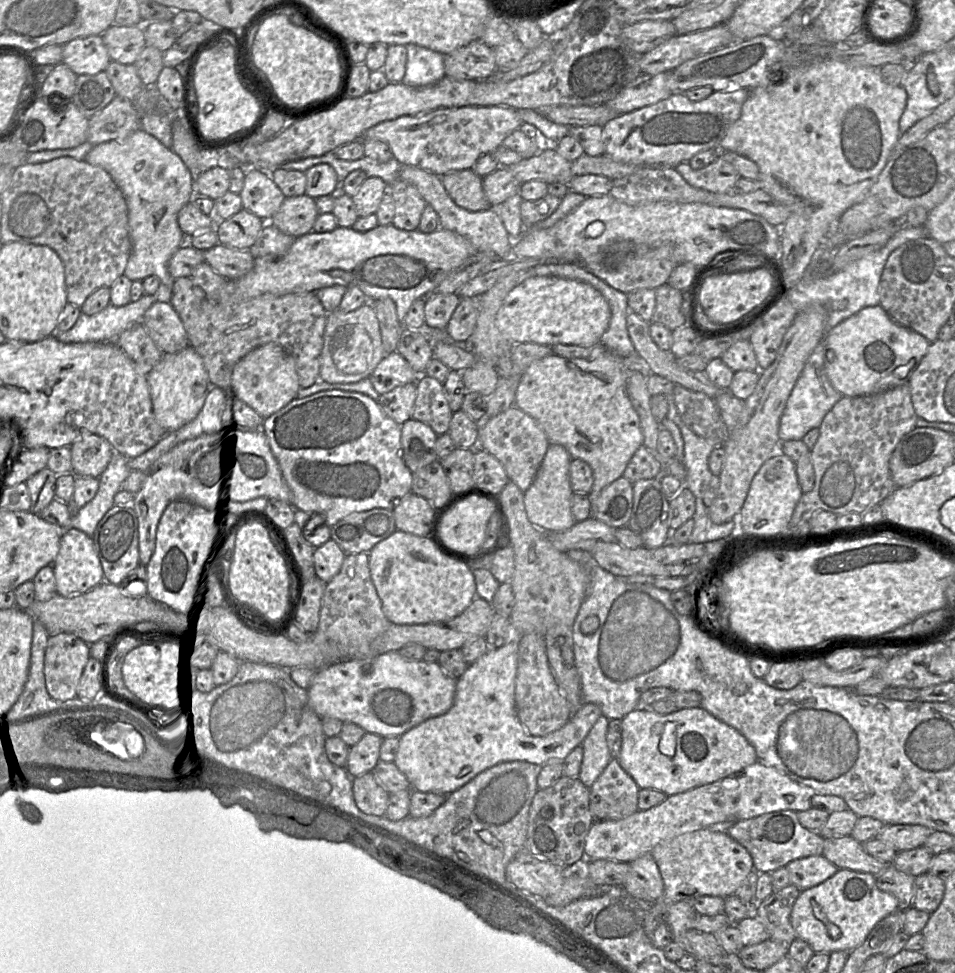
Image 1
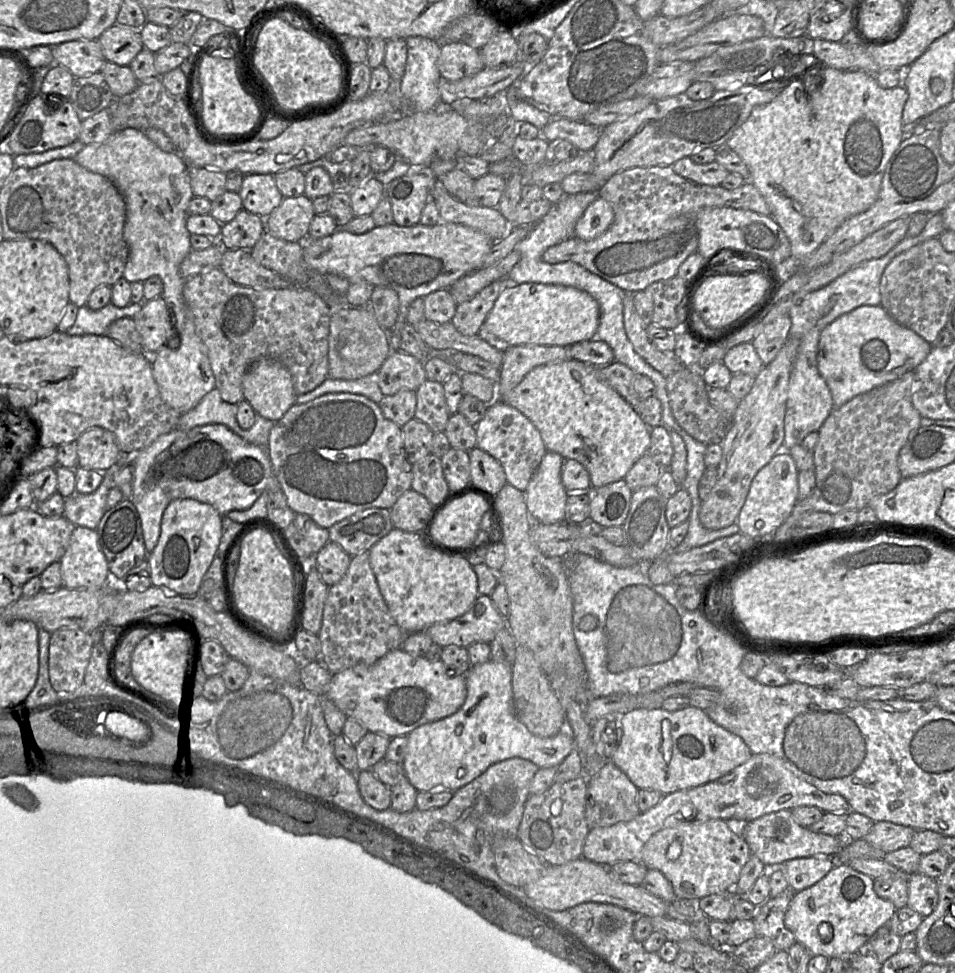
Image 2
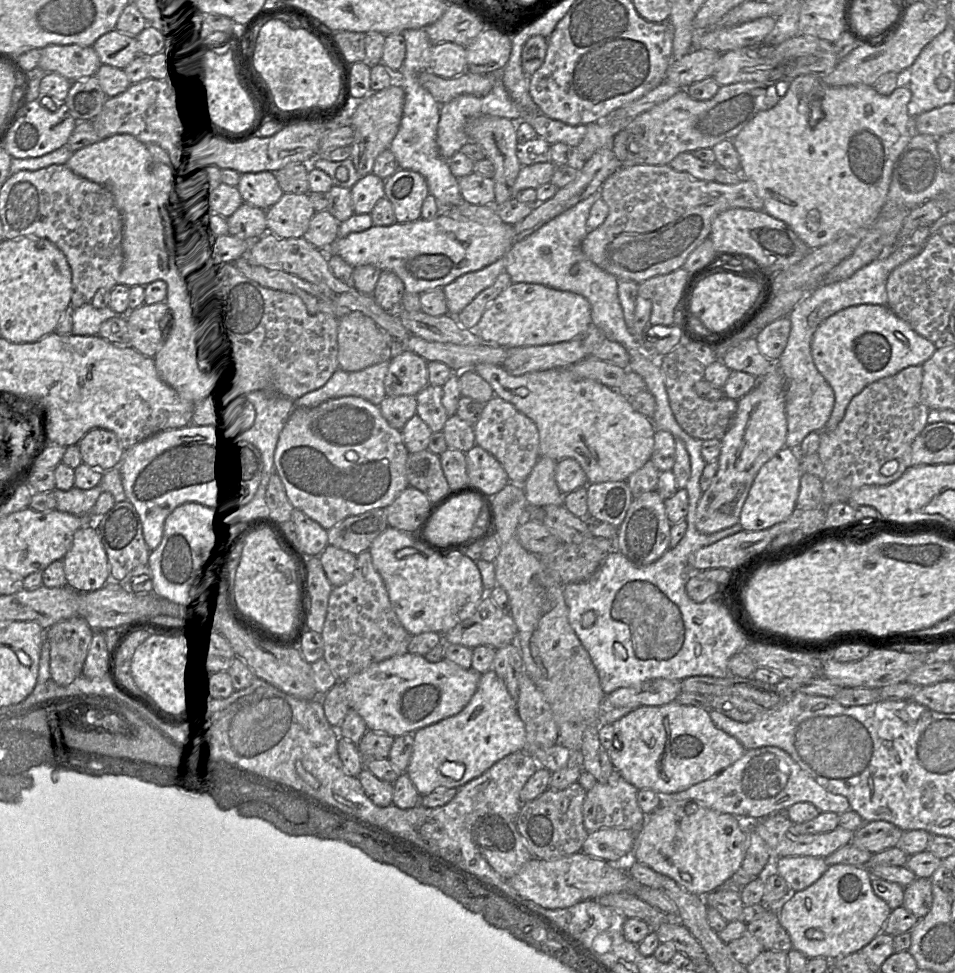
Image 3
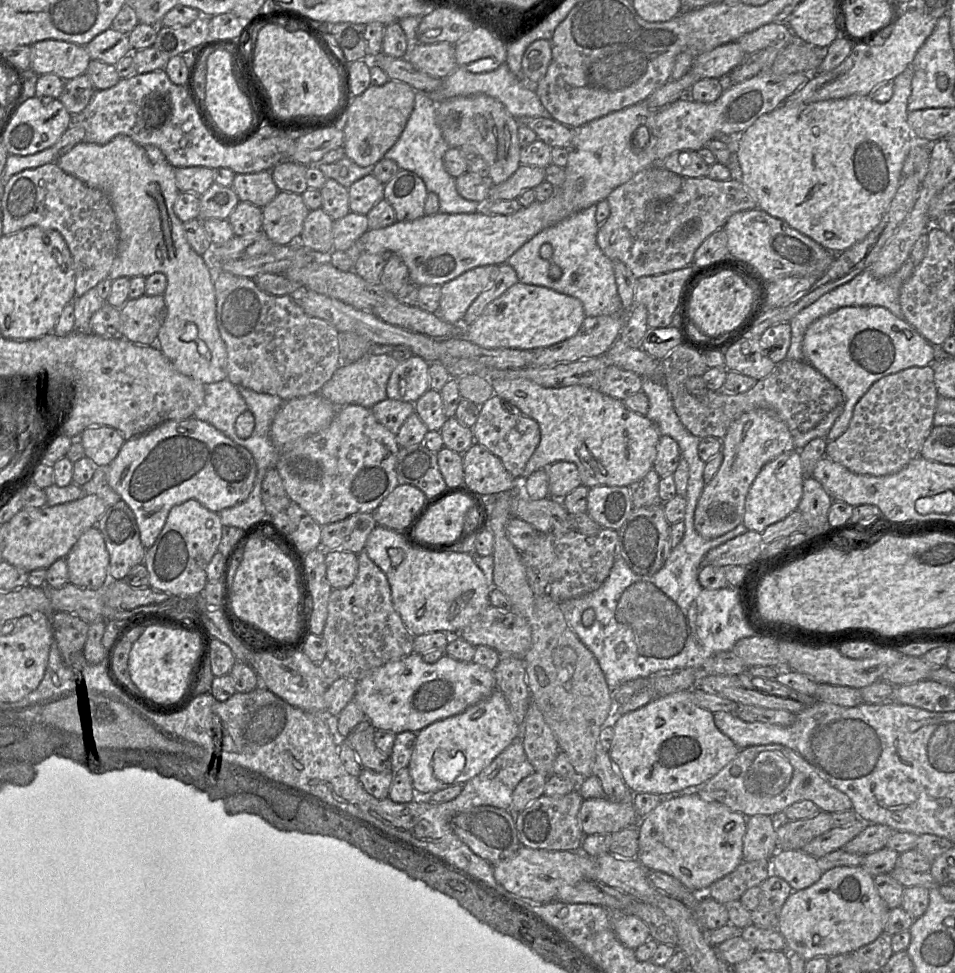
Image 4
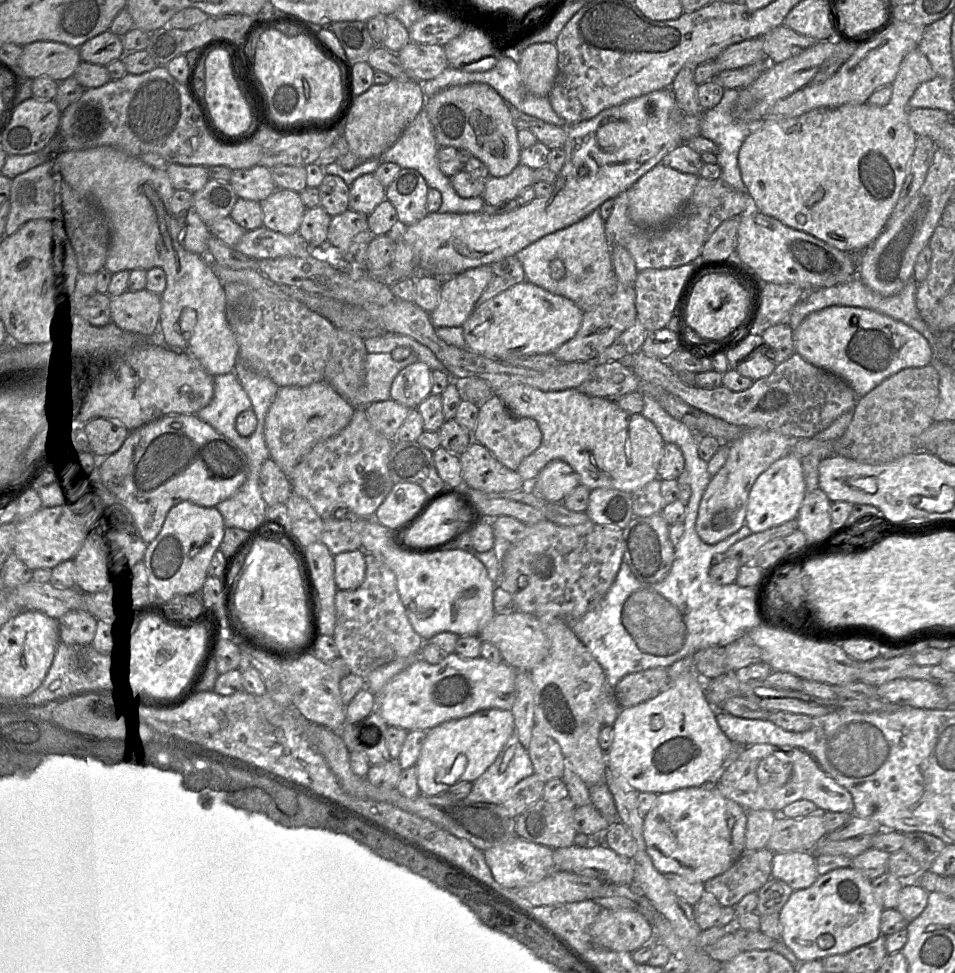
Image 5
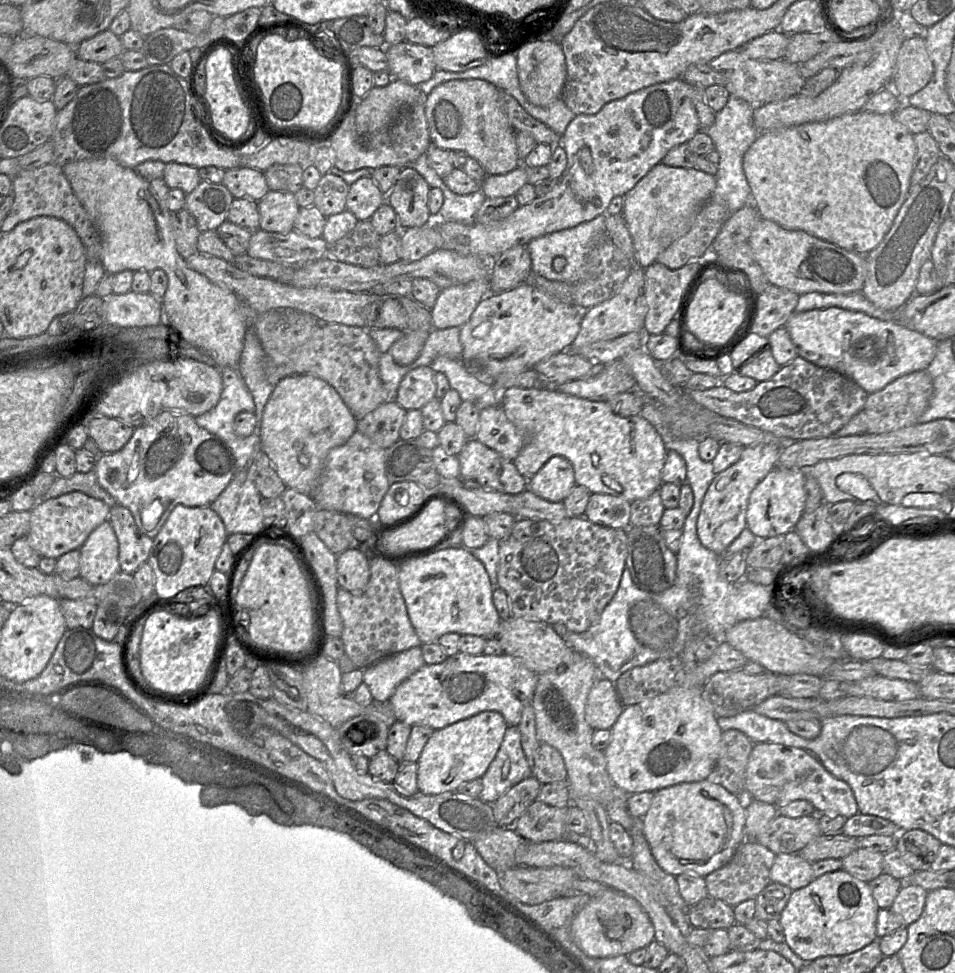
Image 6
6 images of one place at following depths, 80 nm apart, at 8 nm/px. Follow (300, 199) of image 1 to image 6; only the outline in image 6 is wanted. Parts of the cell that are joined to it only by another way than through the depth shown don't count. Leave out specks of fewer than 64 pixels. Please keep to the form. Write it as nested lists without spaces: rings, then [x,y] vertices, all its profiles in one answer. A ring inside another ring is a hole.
[[[269,190],[258,201],[259,228],[269,232],[288,233],[294,229],[295,219],[300,211],[295,193]]]

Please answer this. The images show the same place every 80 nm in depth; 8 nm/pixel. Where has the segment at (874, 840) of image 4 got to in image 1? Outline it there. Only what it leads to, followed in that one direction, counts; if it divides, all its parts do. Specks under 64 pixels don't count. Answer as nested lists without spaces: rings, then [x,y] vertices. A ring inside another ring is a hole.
[[[885,825],[876,838],[899,852],[923,846],[932,832],[922,825]]]

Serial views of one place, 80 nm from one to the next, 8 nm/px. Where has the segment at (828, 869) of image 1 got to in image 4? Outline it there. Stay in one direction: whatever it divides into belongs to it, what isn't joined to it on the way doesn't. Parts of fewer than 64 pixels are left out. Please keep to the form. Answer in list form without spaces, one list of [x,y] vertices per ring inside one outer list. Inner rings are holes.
[[[778,850],[770,859],[771,873],[785,880],[793,891],[812,886],[823,872],[817,858],[801,850]]]

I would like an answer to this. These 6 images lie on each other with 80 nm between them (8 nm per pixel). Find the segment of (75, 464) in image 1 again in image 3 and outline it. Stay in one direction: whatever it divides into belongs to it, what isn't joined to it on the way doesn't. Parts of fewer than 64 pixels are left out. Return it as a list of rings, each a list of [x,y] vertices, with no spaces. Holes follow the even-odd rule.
[[[104,428],[90,430],[77,445],[83,463],[102,472],[119,466],[124,455],[115,433]]]

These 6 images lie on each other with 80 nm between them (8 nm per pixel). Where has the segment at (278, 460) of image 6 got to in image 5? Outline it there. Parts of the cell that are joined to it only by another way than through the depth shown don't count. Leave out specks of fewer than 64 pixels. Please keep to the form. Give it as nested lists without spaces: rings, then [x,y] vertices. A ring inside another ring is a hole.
[[[325,380],[303,387],[279,387],[265,418],[264,435],[270,458],[289,477],[294,467],[318,442],[338,434],[349,424],[355,409]]]

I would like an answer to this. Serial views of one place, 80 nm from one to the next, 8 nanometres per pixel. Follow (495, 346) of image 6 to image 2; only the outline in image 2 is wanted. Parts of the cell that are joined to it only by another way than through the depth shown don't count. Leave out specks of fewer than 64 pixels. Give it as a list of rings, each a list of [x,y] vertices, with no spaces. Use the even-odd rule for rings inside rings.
[[[534,282],[509,284],[501,291],[477,335],[489,344],[501,346],[569,347],[595,338],[599,317],[598,302],[590,294],[577,288]]]

